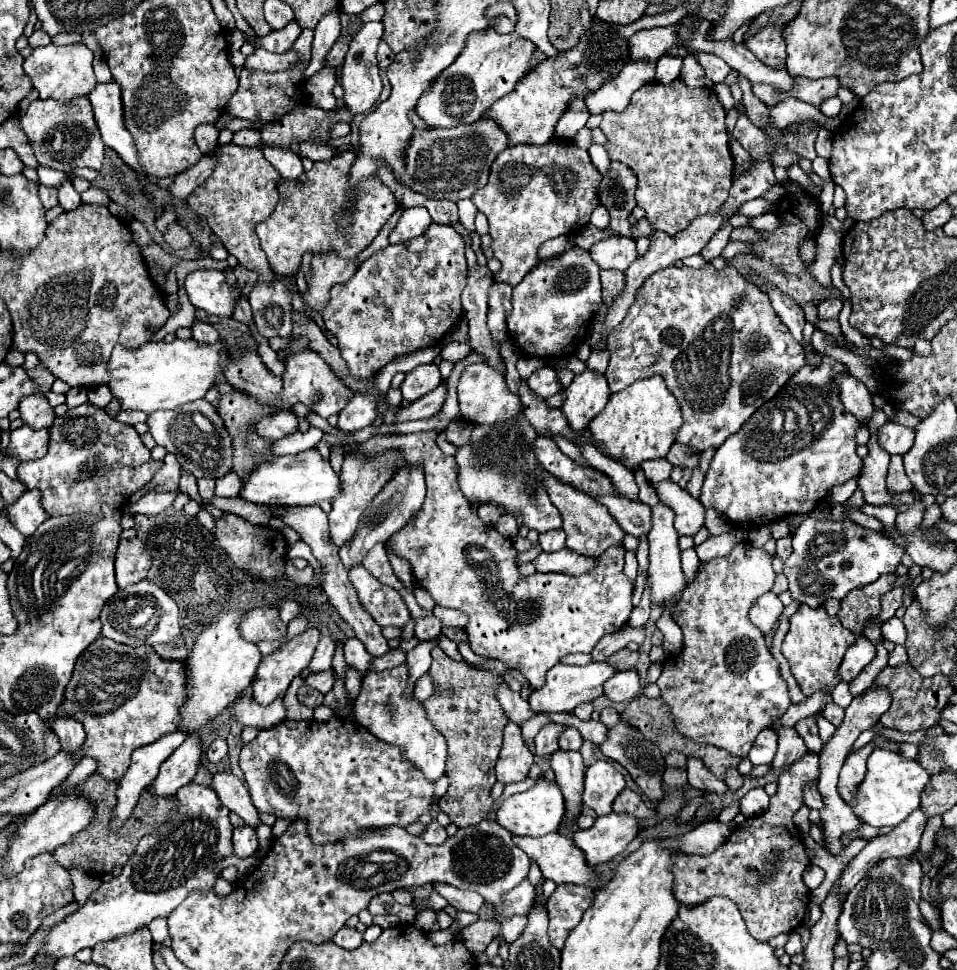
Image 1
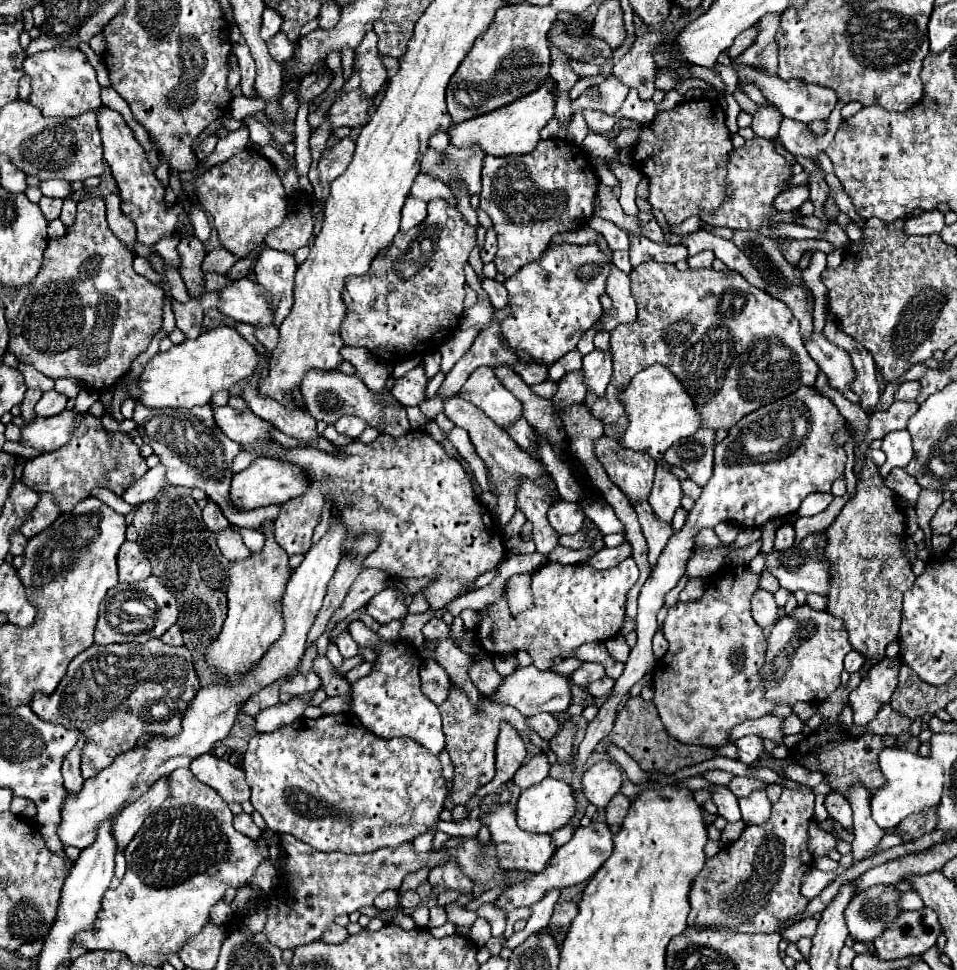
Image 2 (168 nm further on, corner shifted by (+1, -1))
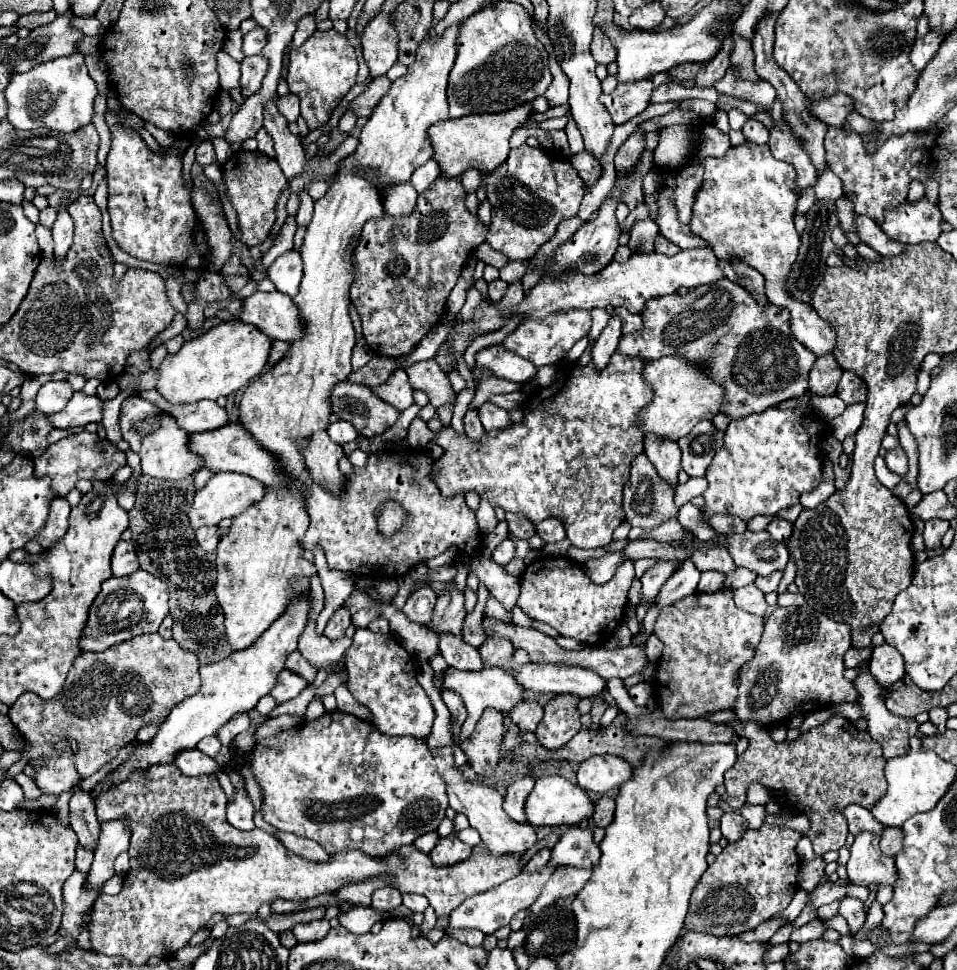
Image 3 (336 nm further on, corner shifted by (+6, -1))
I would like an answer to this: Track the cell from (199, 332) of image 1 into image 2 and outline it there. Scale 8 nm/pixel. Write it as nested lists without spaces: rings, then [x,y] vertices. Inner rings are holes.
[[[206,292],[199,299],[191,299],[189,303],[179,303],[171,297],[167,297],[171,301],[175,319],[177,319],[177,327],[185,333],[187,339],[195,339],[201,335],[201,323],[203,323],[205,307],[215,307],[219,302],[217,292]]]

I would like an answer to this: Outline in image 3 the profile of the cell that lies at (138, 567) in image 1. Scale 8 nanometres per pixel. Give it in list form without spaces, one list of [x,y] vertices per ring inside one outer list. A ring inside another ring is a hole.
[[[118,541],[112,554],[112,574],[114,577],[124,577],[138,571],[138,557],[132,541]]]

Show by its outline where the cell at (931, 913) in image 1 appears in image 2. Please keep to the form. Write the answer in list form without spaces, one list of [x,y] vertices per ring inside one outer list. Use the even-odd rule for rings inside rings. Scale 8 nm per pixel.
[[[903,891],[897,899],[897,907],[901,911],[909,911],[909,909],[921,909],[923,907],[923,901],[921,897],[915,893],[915,891]]]

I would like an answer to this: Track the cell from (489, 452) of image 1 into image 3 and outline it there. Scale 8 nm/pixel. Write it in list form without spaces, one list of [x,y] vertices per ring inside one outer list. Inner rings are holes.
[[[556,517],[552,519],[544,519],[538,527],[536,533],[546,541],[546,543],[556,543],[562,541],[566,537],[566,527],[562,525],[562,521],[558,521]]]

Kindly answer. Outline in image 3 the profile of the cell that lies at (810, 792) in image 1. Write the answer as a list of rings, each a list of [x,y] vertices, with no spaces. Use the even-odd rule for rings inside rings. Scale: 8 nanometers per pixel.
[[[848,805],[844,809],[844,817],[848,821],[848,831],[852,835],[860,831],[872,831],[872,833],[882,833],[882,825],[872,817],[872,813],[860,805]]]

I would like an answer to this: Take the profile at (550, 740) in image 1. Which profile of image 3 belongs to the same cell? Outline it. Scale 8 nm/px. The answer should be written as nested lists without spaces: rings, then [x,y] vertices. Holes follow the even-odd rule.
[[[526,775],[526,777],[520,777],[516,779],[510,787],[508,787],[508,793],[504,797],[504,809],[506,813],[518,821],[518,823],[526,823],[526,817],[524,817],[524,801],[528,797],[528,793],[532,791],[534,787],[534,777]]]

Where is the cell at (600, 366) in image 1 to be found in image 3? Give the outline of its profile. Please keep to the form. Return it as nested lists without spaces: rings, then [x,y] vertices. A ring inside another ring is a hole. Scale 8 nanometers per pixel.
[[[592,309],[590,313],[592,313],[592,329],[588,333],[588,341],[596,341],[596,337],[602,333],[606,323],[610,321],[610,315],[606,313],[606,309]]]

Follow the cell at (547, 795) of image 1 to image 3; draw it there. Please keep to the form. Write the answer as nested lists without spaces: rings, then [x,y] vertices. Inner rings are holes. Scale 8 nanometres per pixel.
[[[560,775],[552,777],[540,777],[532,789],[532,793],[526,799],[526,819],[532,827],[542,827],[542,825],[578,825],[582,819],[590,817],[594,813],[594,805],[588,799],[588,795],[568,779]]]

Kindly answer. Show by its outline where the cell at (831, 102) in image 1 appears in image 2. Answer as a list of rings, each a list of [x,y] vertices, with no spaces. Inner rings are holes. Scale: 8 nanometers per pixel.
[[[741,69],[739,73],[755,77],[755,81],[759,81],[759,89],[763,89],[763,95],[781,111],[781,115],[801,123],[827,121],[839,101],[835,91],[829,87],[805,81],[783,81],[777,75],[763,77],[763,73],[755,73],[755,69]]]

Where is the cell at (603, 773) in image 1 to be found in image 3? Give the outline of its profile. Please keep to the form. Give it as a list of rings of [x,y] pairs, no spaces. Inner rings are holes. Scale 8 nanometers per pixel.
[[[590,757],[580,763],[578,785],[584,791],[608,793],[614,787],[620,787],[632,777],[632,767],[620,757]]]

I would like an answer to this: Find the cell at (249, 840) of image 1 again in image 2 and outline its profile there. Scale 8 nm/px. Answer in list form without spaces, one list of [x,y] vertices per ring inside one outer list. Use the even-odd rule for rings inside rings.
[[[247,813],[235,815],[233,825],[235,825],[235,829],[237,829],[239,833],[243,833],[243,835],[247,835],[247,837],[251,837],[251,839],[259,839],[259,837],[261,837],[261,829],[253,823],[251,815],[247,815]]]

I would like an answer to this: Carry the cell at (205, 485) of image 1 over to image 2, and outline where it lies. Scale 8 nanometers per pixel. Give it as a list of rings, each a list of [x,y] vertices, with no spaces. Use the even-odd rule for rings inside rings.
[[[209,503],[207,509],[203,509],[203,523],[213,533],[221,533],[223,529],[231,527],[229,521],[223,517],[223,513],[221,513],[221,509],[219,509],[217,503]]]

